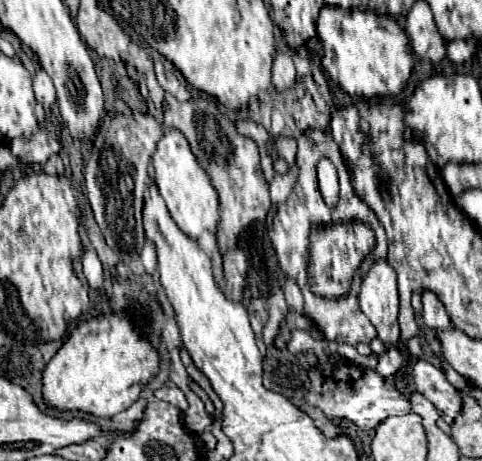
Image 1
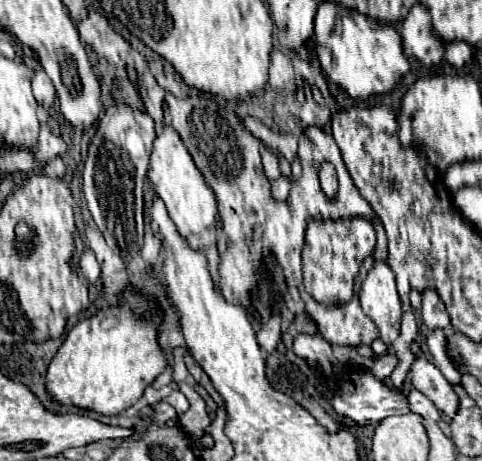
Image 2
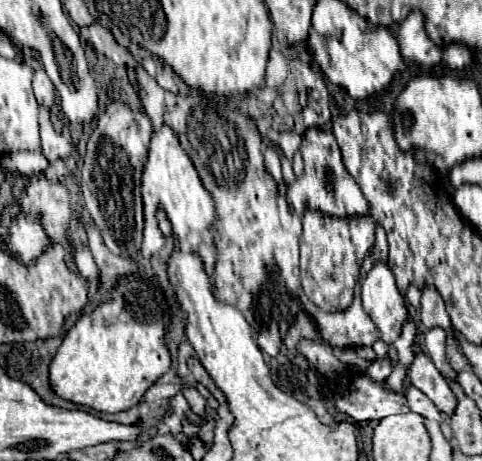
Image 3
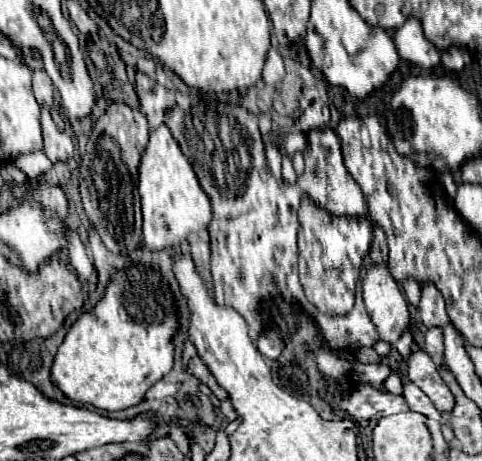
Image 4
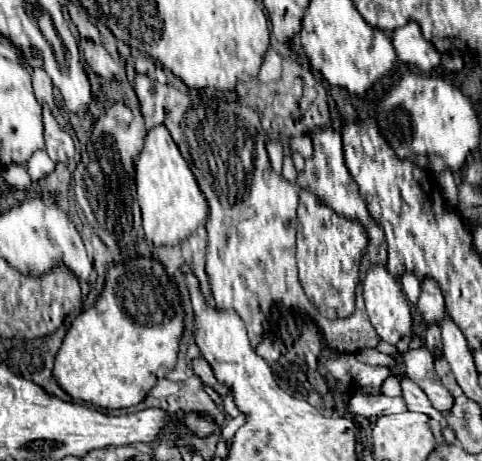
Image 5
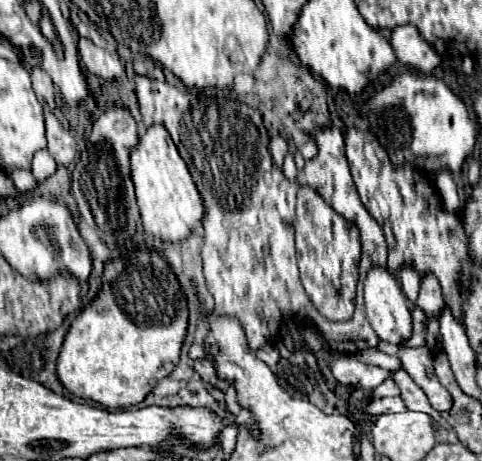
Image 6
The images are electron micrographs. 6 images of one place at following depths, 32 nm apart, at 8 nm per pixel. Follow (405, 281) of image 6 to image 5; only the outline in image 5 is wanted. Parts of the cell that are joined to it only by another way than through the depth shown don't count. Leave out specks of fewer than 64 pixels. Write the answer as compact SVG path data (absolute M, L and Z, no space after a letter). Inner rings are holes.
M404 272L404 274L400 276L400 284L402 284L402 290L404 290L406 298L408 298L412 304L416 304L416 302L418 302L418 296L420 296L420 280L416 278L416 274Z

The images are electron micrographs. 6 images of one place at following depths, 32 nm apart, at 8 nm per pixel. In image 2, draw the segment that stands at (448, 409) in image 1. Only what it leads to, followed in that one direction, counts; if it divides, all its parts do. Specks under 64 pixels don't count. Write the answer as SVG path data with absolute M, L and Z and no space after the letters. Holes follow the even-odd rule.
M422 354L416 356L410 368L410 378L412 378L412 384L420 392L424 392L440 412L444 412L448 418L456 414L458 396L454 394L452 384L442 376L442 372L430 360L426 360L426 356Z

